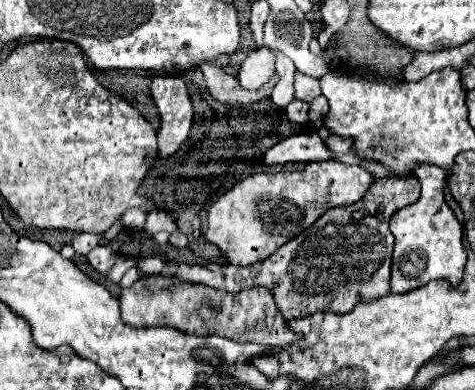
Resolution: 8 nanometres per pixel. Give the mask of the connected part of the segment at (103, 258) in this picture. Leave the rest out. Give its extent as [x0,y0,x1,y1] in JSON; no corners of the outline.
[88,246,116,274]

